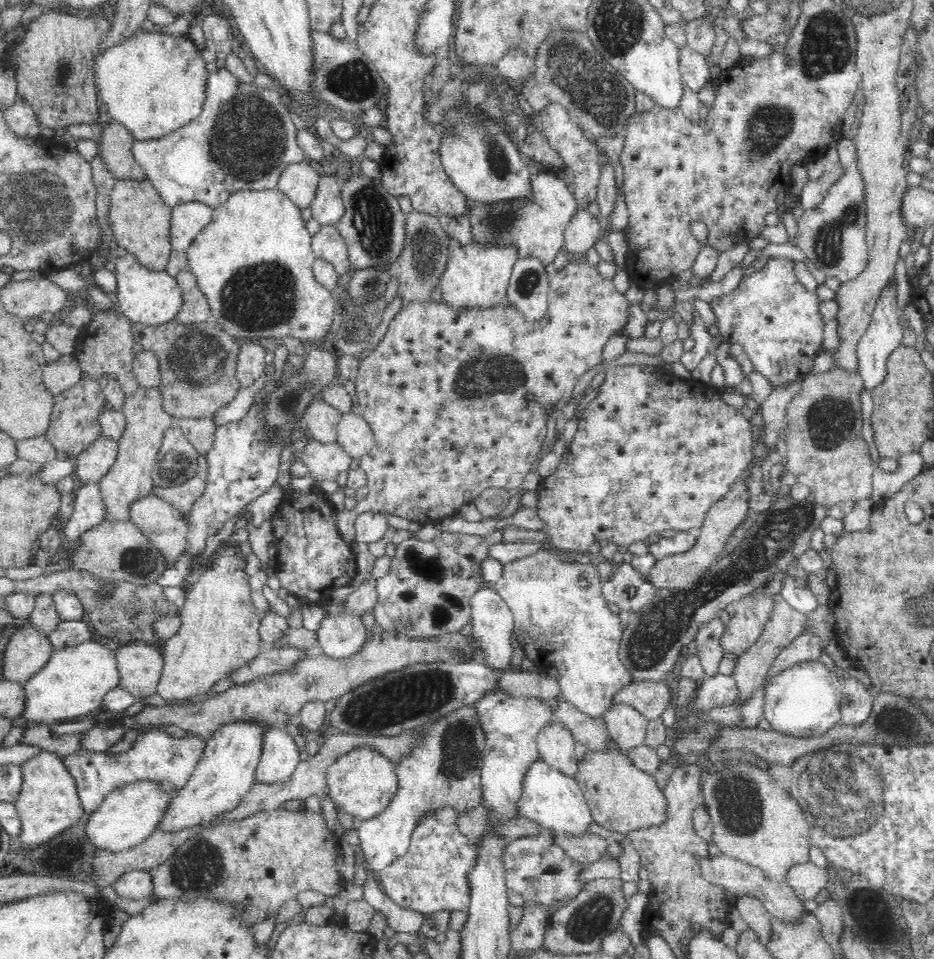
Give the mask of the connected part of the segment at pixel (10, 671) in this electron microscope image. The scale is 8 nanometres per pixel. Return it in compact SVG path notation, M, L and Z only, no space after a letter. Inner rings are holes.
M30 625L22 626L7 643L4 676L7 680L25 685L46 667L54 652L48 634Z

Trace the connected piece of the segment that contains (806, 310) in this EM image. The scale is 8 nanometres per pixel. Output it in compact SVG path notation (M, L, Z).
M770 258L760 270L743 277L736 289L710 300L718 334L730 344L740 344L753 368L761 370L774 385L786 382L790 376L794 378L802 362L806 372L820 350L823 323L818 315L819 300L815 292L798 281L793 265L784 258Z

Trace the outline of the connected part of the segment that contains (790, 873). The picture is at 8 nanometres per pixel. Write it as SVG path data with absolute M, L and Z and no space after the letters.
M812 861L804 864L792 864L784 872L784 880L799 900L816 900L822 888L828 884L828 870L816 866Z

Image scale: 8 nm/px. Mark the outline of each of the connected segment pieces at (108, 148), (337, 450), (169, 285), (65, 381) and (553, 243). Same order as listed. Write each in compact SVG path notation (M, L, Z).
M114 120L105 126L101 136L101 155L108 171L119 182L122 180L145 181L146 172L138 164L133 153L135 136Z
M314 439L306 442L300 461L316 479L337 479L341 473L356 464L355 457L346 452L340 443L324 444Z
M132 254L117 258L115 262L117 278L117 298L121 315L132 324L141 323L149 326L164 326L175 321L183 308L184 295L175 277L166 270L156 271L146 268Z
M72 354L63 355L56 361L50 361L44 365L41 378L45 386L58 395L64 389L76 384L81 376L81 364L77 357Z
M535 172L532 176L532 189L534 189L534 204L528 206L516 202L494 206L473 204L468 218L472 222L474 240L496 241L502 244L516 243L520 257L534 255L550 267L555 255L563 248L564 229L578 214L580 206L571 186L559 176Z

